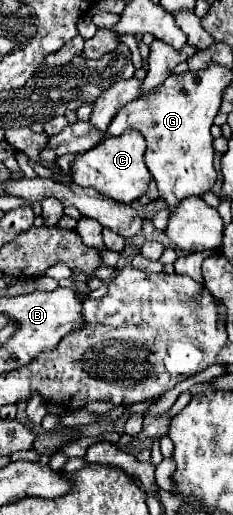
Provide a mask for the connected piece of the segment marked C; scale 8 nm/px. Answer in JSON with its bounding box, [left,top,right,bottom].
[72,130,150,204]

